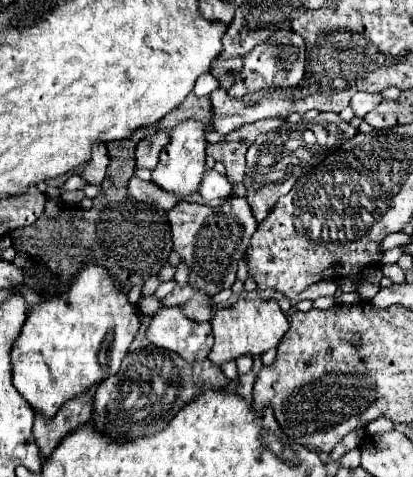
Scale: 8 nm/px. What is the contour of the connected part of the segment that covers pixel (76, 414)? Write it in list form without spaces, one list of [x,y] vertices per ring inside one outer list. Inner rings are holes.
[[[80,394],[68,400],[52,420],[46,420],[42,418],[42,414],[36,414],[34,440],[40,448],[40,454],[48,458],[68,434],[84,426],[90,418],[92,418],[92,400],[88,398],[88,394]]]

